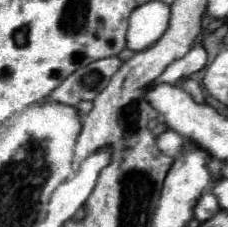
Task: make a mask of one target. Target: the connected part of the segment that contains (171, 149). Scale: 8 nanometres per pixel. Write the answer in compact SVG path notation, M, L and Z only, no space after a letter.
M163 131L159 137L157 137L157 147L161 149L161 153L167 153L169 157L179 157L183 147L185 147L185 139L175 133L175 131Z

